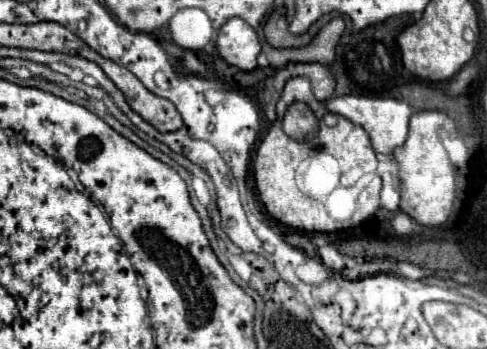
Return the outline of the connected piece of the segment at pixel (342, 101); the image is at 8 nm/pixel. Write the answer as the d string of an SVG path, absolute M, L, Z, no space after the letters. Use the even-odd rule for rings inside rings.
M350 94L350 96L338 96L338 98L328 100L326 108L332 114L340 114L340 116L352 120L354 124L362 126L368 132L374 150L380 152L380 154L392 154L394 148L402 146L406 142L406 138L408 138L408 118L412 116L412 108L402 100Z

